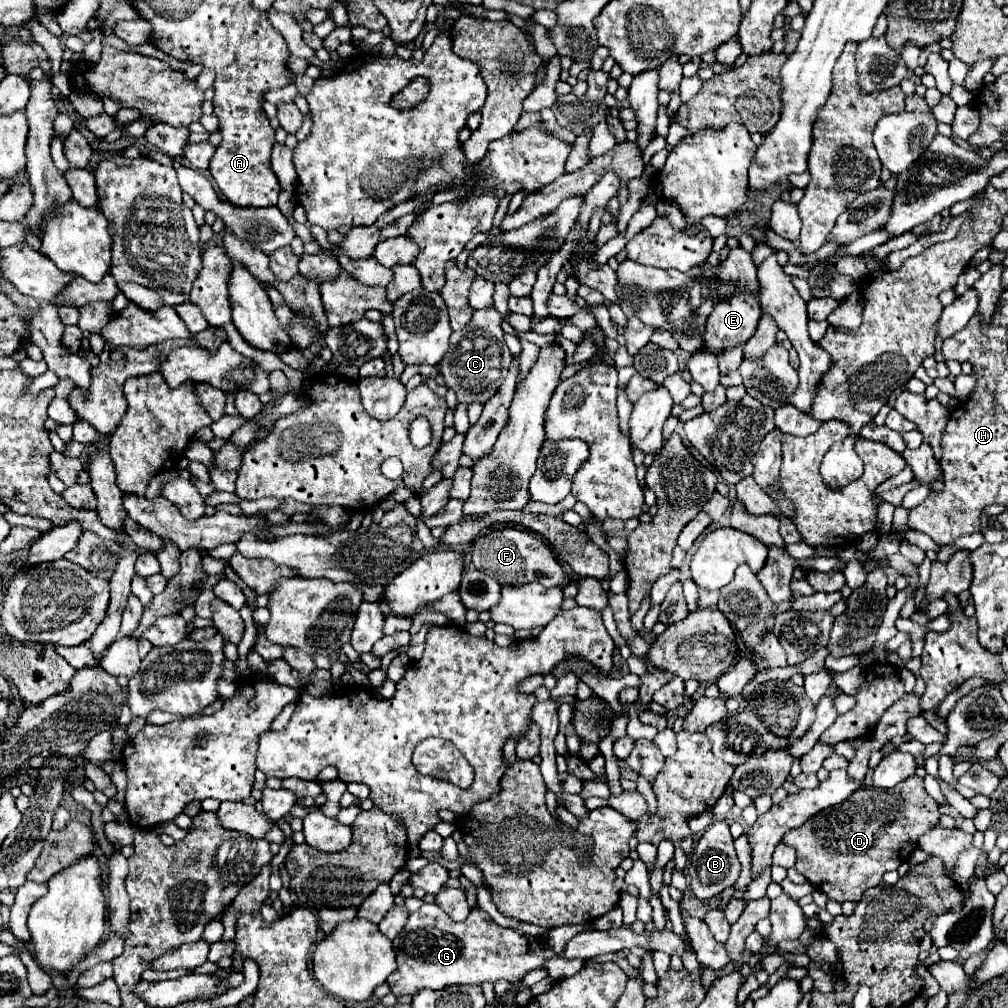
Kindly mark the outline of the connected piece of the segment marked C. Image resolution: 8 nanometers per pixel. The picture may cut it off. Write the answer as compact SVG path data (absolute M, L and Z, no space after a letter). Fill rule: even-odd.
M488 308L488 310L474 312L472 324L470 324L470 326L474 326L472 330L476 330L474 334L452 332L452 340L450 340L452 348L438 364L438 370L446 380L446 388L456 392L460 404L466 404L466 406L470 406L474 402L484 404L500 390L500 384L504 382L508 368L510 368L510 360L512 360L512 354L502 340L504 332L502 332L500 324L502 324L502 318L496 312L496 308ZM478 336L484 340L478 340ZM464 338L470 338L470 340L464 340Z

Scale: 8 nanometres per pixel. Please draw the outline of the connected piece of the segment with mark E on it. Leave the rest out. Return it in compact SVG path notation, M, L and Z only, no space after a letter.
M728 296L716 304L706 320L702 350L720 354L728 348L746 344L756 332L760 316L762 312L756 296Z

